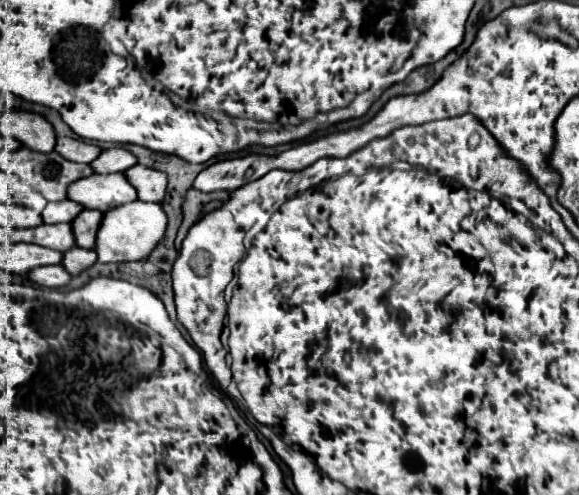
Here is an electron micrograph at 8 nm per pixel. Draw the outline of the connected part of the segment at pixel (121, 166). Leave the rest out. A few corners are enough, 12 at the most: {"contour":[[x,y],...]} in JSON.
{"contour":[[108,148],[90,166],[98,174],[124,172],[136,156]]}

